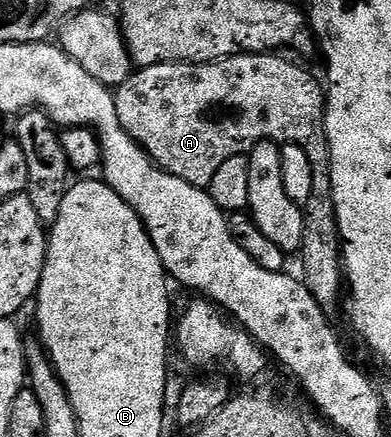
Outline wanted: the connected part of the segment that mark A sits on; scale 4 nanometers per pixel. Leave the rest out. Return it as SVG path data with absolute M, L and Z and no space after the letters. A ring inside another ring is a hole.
M278 53L273 54L234 54L231 58L222 58L220 62L205 62L196 64L194 62L162 62L156 66L144 66L136 69L115 91L115 103L117 104L117 116L121 116L121 124L133 140L137 140L139 147L150 156L156 164L163 170L167 170L173 176L185 180L194 186L210 187L213 175L216 174L217 168L225 164L225 160L233 160L233 156L246 156L251 150L262 142L277 142L297 148L305 148L309 156L309 164L313 164L313 196L307 201L303 210L303 223L305 232L303 233L303 248L301 259L303 258L302 281L306 282L309 292L325 308L332 308L339 302L339 293L345 290L345 271L343 269L343 252L339 240L339 229L337 228L337 216L335 215L335 205L331 199L331 149L327 143L327 99L325 97L324 87L306 70L303 66L294 66L290 62L290 57L280 56Z

